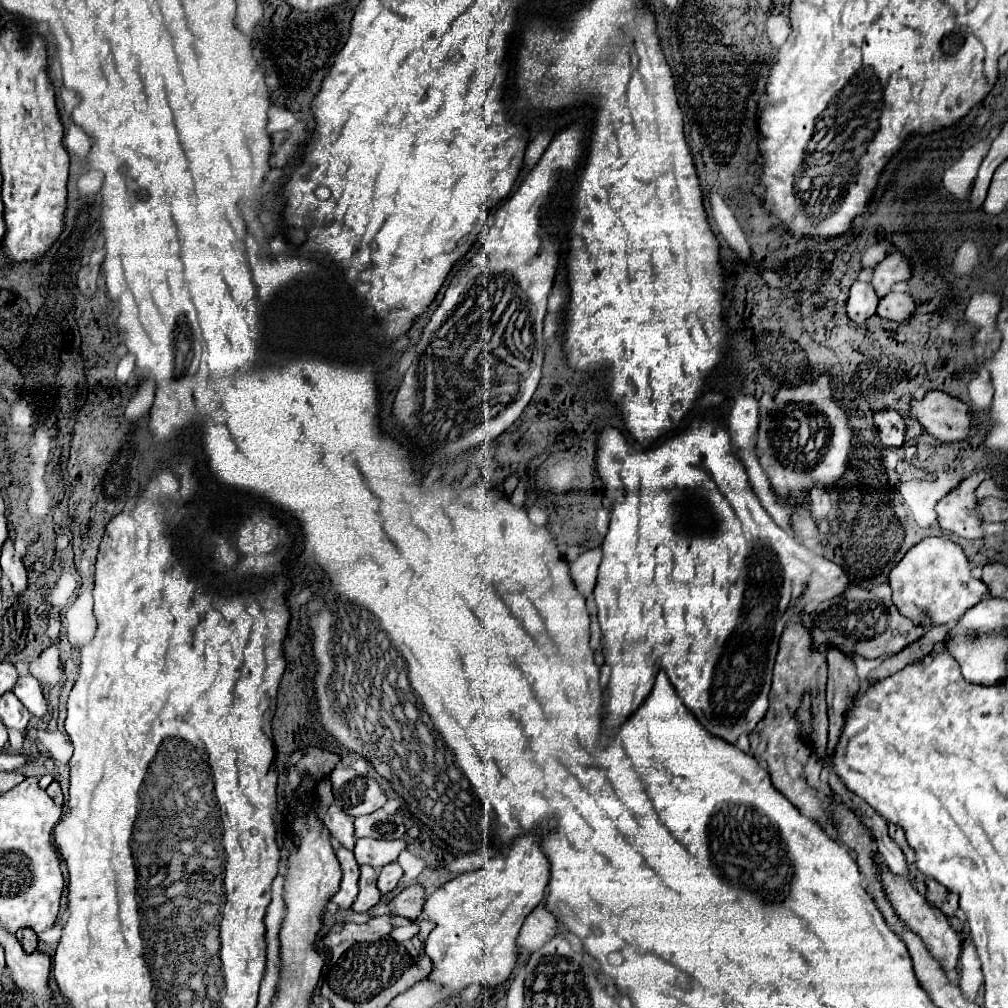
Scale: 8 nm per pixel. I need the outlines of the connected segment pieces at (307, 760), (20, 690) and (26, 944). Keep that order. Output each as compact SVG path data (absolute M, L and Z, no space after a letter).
M303 748L301 752L303 752L303 758L289 770L289 782L291 782L293 790L297 790L297 786L301 782L301 772L313 774L313 776L317 776L321 780L339 762L337 754L321 750L321 748Z
M19 676L17 686L13 688L13 694L21 700L21 704L37 718L45 716L49 712L47 700L43 696L41 684L33 676Z
M19 930L17 932L17 940L21 942L21 946L23 946L23 950L27 954L37 950L37 934L33 930Z

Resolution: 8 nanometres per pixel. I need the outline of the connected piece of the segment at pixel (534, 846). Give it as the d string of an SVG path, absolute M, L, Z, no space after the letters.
M519 836L519 840L511 844L511 848L503 848L499 856L487 860L479 870L461 874L441 886L435 894L427 896L421 916L437 924L425 940L425 952L435 966L429 978L437 980L443 990L453 992L459 992L473 982L491 988L505 982L519 958L515 938L521 930L523 920L543 900L545 888L549 884L549 872L551 864L547 856L543 856L543 848L539 848L539 840L535 840L535 836Z

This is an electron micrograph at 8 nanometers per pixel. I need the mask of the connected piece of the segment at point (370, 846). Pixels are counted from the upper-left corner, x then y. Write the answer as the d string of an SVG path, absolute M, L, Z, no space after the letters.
M359 838L355 844L355 858L359 864L369 864L373 868L383 868L397 860L397 856L407 848L405 840L373 840Z

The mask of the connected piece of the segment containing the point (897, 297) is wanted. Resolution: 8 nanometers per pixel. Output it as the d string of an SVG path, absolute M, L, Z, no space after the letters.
M891 292L885 298L881 298L877 314L881 318L893 320L893 322L909 322L909 318L915 312L915 298L911 294L899 294L899 292Z

